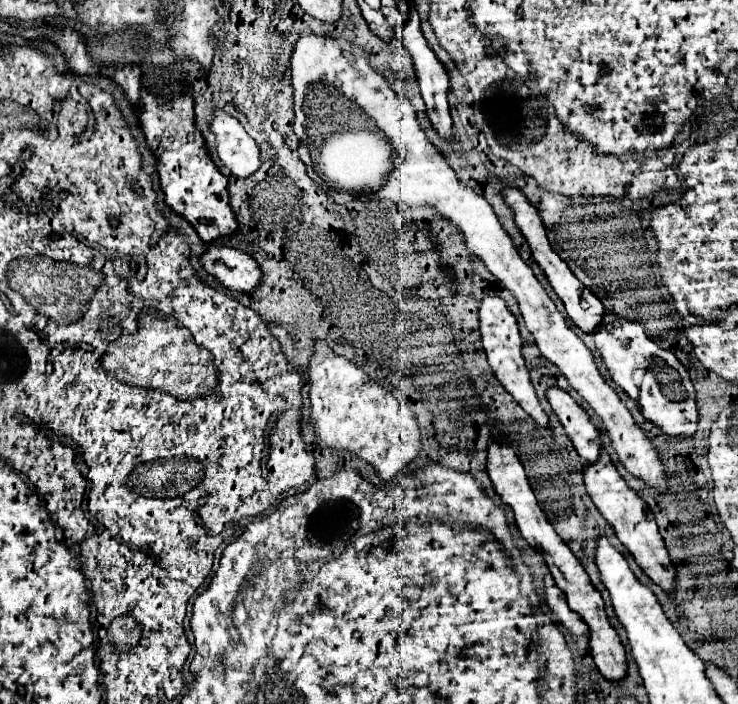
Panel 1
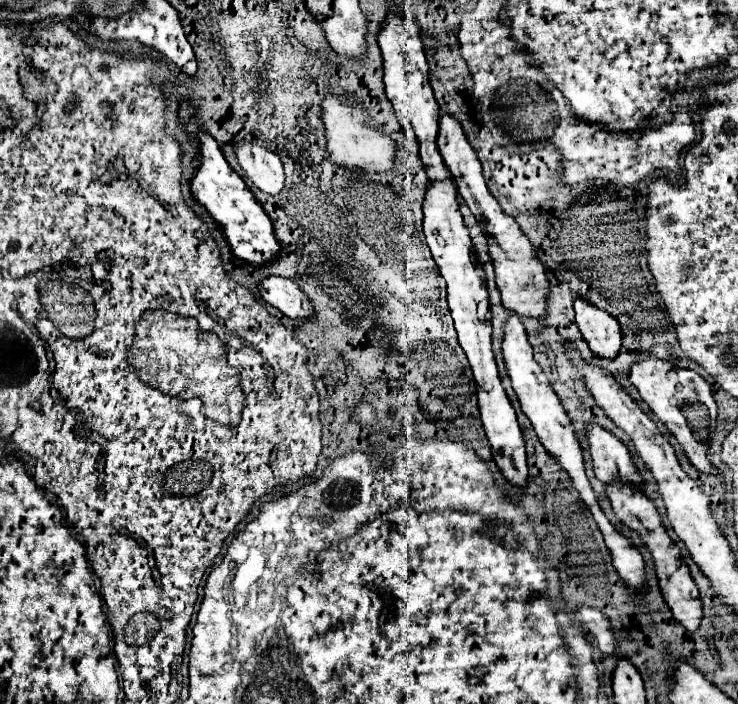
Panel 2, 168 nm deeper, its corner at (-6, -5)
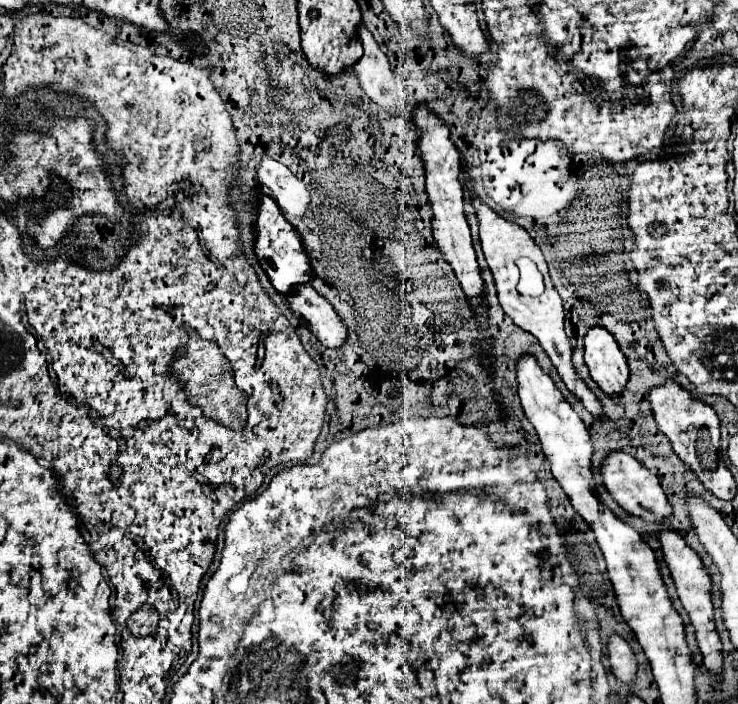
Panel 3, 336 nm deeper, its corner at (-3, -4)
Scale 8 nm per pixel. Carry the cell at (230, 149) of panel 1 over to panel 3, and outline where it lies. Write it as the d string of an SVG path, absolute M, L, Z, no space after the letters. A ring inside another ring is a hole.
M263 156L257 166L257 180L271 190L271 198L279 208L293 216L303 216L309 206L309 192L291 170L271 156Z

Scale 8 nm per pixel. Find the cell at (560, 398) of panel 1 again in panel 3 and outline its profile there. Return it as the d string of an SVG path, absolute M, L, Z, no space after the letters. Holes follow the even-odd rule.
M621 450L609 452L601 464L601 476L603 476L603 484L609 490L609 494L629 514L641 516L647 522L661 522L671 516L671 506L667 502L665 492L661 490L659 478L653 472L649 472L635 456L621 452Z

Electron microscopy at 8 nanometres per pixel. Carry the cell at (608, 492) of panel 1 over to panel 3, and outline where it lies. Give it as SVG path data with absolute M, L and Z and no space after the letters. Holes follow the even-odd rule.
M659 522L659 532L657 532L657 540L661 544L661 550L663 550L663 560L671 572L671 578L675 582L675 588L677 588L677 594L679 594L679 600L683 604L683 608L687 610L689 618L691 618L691 624L695 628L695 638L697 638L697 646L703 654L703 664L707 666L709 672L717 674L721 670L721 642L719 642L719 636L717 636L717 630L715 630L715 624L713 624L713 604L711 604L711 580L707 576L707 570L703 568L699 556L685 544L683 536L677 532L677 530L671 530L665 522Z

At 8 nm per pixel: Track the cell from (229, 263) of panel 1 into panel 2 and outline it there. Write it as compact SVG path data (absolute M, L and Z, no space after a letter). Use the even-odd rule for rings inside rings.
M266 277L260 283L260 293L266 303L280 309L290 319L304 319L306 321L306 319L312 319L312 315L314 315L312 301L298 287L298 283L294 283L292 279Z

